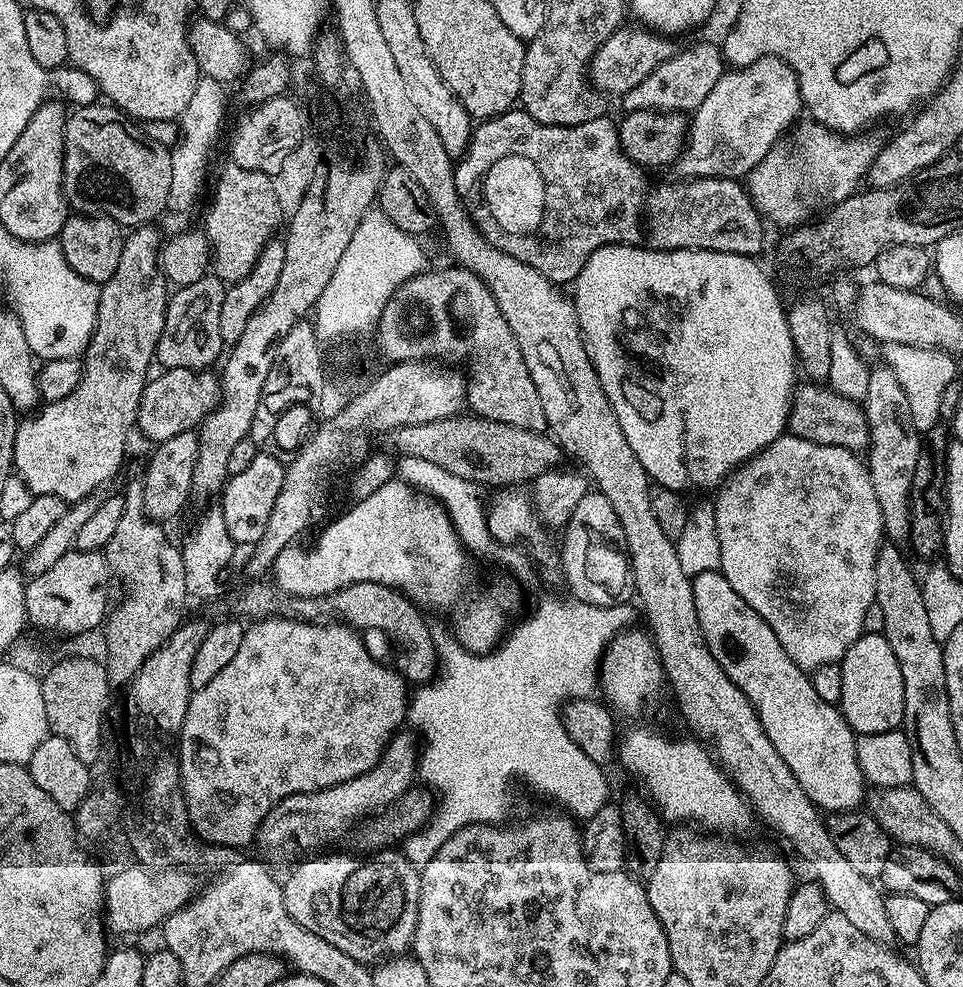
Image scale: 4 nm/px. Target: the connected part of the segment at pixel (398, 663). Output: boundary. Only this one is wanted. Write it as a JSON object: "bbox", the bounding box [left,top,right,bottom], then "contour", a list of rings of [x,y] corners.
{"bbox":[291,582,437,686],"contour":[[[362,582],[344,587],[330,595],[293,597],[291,612],[297,619],[312,623],[337,620],[359,631],[380,630],[399,646],[400,654],[394,661],[398,673],[405,681],[419,686],[427,684],[437,673],[436,641],[423,614],[425,613],[404,593],[381,583]]]}

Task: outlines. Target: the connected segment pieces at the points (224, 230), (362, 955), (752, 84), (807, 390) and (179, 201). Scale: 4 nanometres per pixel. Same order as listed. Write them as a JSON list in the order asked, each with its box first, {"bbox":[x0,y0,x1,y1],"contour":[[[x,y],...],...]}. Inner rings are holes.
[{"bbox":[202,162,280,285],"contour":[[[228,162],[216,176],[216,189],[212,192],[212,205],[204,216],[202,230],[212,243],[211,271],[225,285],[236,284],[250,270],[254,268],[254,262],[258,262],[258,254],[268,245],[268,241],[277,235],[276,227],[280,224],[280,196],[276,193],[276,184],[271,175],[258,170],[246,170],[242,166]]]},{"bbox":[282,850,420,966],"contour":[[[376,850],[371,854],[360,854],[364,856],[324,856],[328,854],[316,854],[311,858],[301,859],[304,861],[289,874],[288,881],[285,879],[282,884],[286,910],[290,910],[290,918],[294,918],[294,922],[298,922],[298,926],[306,926],[306,930],[318,934],[318,938],[326,938],[326,942],[330,942],[330,946],[338,946],[338,950],[342,950],[342,954],[350,954],[350,958],[354,958],[363,964],[376,966],[391,957],[403,957],[411,949],[414,930],[418,926],[420,868],[417,865],[412,865],[402,853],[396,851],[400,850]]]},{"bbox":[675,56,802,180],"contour":[[[763,56],[758,58],[758,62],[754,62],[745,68],[732,68],[725,71],[722,78],[718,78],[718,86],[714,86],[714,90],[710,90],[710,94],[702,101],[702,106],[698,106],[696,111],[691,113],[690,123],[688,126],[688,142],[684,145],[684,151],[680,153],[679,160],[676,161],[675,171],[680,171],[679,175],[684,178],[691,178],[694,176],[709,176],[710,178],[730,178],[731,180],[740,180],[747,177],[748,173],[752,171],[754,166],[758,166],[758,162],[762,162],[762,158],[766,158],[766,154],[770,149],[776,147],[780,136],[789,131],[797,123],[798,117],[796,115],[802,112],[802,101],[800,98],[800,86],[796,71],[792,69],[786,62],[782,62],[776,56]]]},{"bbox":[787,382,869,454],"contour":[[[800,382],[795,385],[787,431],[806,442],[838,446],[857,454],[863,453],[869,444],[868,423],[863,407],[857,401],[833,392],[831,387],[816,382]]]},{"bbox":[168,75,224,212],"contour":[[[201,75],[198,86],[186,110],[182,110],[180,119],[180,139],[172,145],[170,151],[170,198],[168,212],[188,212],[196,204],[200,191],[204,188],[204,179],[208,176],[208,158],[212,143],[220,136],[220,127],[224,124],[224,88],[219,80]]]}]

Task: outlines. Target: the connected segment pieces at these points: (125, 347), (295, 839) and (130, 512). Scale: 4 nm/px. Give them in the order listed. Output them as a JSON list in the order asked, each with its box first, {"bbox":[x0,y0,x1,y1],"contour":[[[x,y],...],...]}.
[{"bbox":[12,223,170,502],"contour":[[[155,223],[142,224],[138,228],[131,229],[124,237],[124,245],[122,246],[122,255],[118,261],[114,274],[108,281],[100,285],[100,301],[98,302],[98,314],[96,315],[96,325],[92,331],[92,341],[88,344],[82,357],[84,373],[78,382],[78,386],[74,386],[74,390],[66,398],[62,398],[53,404],[45,403],[39,410],[33,411],[31,414],[19,421],[16,426],[16,437],[14,438],[14,454],[12,455],[12,463],[14,465],[15,475],[26,482],[26,486],[31,490],[33,496],[57,496],[66,502],[75,502],[77,500],[85,500],[87,496],[99,493],[103,484],[108,484],[116,476],[116,471],[124,462],[124,447],[128,444],[128,435],[134,432],[136,428],[136,415],[138,414],[138,406],[142,398],[142,390],[144,385],[148,383],[150,376],[148,367],[153,367],[156,359],[156,343],[162,334],[162,326],[166,318],[166,309],[168,308],[168,297],[170,295],[170,285],[164,278],[164,273],[160,270],[160,245],[162,243],[162,235],[156,229]]]},{"bbox":[255,731,418,856],"contour":[[[397,731],[388,741],[378,762],[366,774],[358,774],[358,778],[350,778],[338,786],[317,792],[294,794],[275,804],[260,824],[255,843],[261,844],[268,852],[278,852],[284,856],[296,851],[312,854],[317,850],[327,849],[324,848],[327,844],[346,835],[348,827],[355,820],[363,821],[383,812],[413,787],[412,779],[415,781],[418,776],[418,736],[415,731],[404,731]]]},{"bbox":[103,478,190,685],"contour":[[[136,478],[128,484],[128,489],[122,492],[124,498],[124,513],[118,521],[118,526],[114,534],[110,537],[110,542],[106,542],[103,554],[106,562],[110,566],[113,577],[117,581],[124,583],[124,588],[128,593],[124,596],[124,601],[117,603],[108,613],[108,619],[103,625],[104,644],[108,647],[108,679],[113,685],[127,685],[136,671],[144,665],[146,658],[154,654],[174,634],[174,630],[180,627],[184,612],[184,603],[190,600],[190,595],[186,586],[186,568],[183,565],[183,554],[179,547],[172,545],[170,537],[164,533],[165,525],[152,520],[144,513],[144,481]]]}]

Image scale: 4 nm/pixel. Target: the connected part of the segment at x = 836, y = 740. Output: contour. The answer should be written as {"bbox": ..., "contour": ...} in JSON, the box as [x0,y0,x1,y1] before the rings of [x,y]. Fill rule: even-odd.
{"bbox":[692,572,866,814],"contour":[[[697,572],[692,576],[692,593],[698,622],[702,626],[708,649],[714,654],[718,666],[722,666],[722,670],[726,670],[726,674],[739,686],[742,694],[750,698],[766,730],[766,736],[770,738],[770,742],[774,742],[774,750],[782,754],[782,762],[790,766],[790,774],[794,774],[804,793],[817,808],[828,814],[859,809],[866,796],[866,781],[858,766],[856,736],[850,725],[844,721],[839,707],[818,698],[811,675],[797,666],[790,654],[786,654],[786,650],[782,650],[782,642],[778,642],[772,627],[760,617],[758,610],[754,610],[744,601],[742,594],[738,594],[738,590],[730,586],[730,582],[726,582],[723,572]]]}

